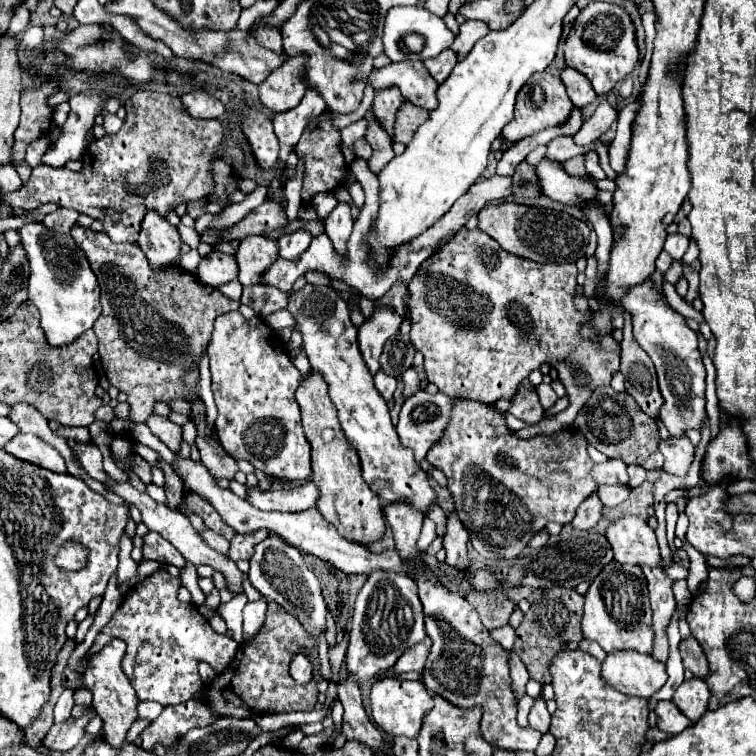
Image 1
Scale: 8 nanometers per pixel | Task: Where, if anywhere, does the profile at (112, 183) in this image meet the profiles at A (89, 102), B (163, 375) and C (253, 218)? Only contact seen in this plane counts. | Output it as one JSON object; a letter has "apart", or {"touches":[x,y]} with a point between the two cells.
{"A":{"touches":[51,166]},"B":{"touches":[115,242]},"C":"apart"}

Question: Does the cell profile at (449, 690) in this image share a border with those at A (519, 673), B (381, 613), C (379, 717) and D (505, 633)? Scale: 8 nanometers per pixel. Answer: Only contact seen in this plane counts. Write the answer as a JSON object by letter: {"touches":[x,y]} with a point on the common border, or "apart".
{"A":{"touches":[510,676]},"B":{"touches":[420,603]},"C":{"touches":[426,689]},"D":{"touches":[498,641]}}

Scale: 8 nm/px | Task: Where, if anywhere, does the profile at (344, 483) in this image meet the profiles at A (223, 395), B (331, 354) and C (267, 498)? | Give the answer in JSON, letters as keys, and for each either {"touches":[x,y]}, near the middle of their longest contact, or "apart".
{"A":{"touches":[302,426]},"B":{"touches":[346,435]},"C":{"touches":[318,489]}}

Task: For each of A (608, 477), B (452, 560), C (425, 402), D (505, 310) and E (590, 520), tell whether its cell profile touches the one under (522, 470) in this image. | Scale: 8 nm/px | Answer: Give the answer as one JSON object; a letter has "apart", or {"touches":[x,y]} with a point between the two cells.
{"A":{"touches":[593,476]},"B":{"touches":[463,525]},"C":{"touches":[444,431]},"D":{"touches":[473,401]},"E":{"touches":[580,505]}}

